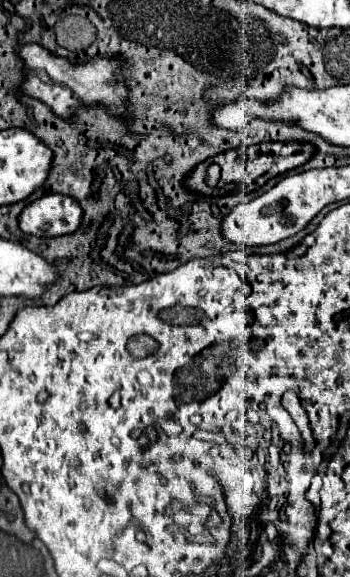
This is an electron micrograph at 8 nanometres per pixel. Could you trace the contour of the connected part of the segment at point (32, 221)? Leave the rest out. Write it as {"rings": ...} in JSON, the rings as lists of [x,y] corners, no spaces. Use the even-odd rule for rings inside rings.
{"rings":[[[45,195],[19,213],[19,229],[35,237],[69,235],[81,225],[81,207],[69,195]]]}

